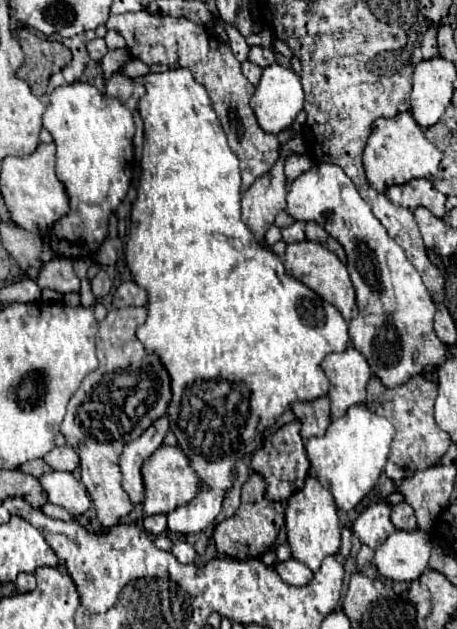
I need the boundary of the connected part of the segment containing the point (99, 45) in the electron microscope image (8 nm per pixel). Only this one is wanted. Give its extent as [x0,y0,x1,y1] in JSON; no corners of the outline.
[86,38,108,62]

